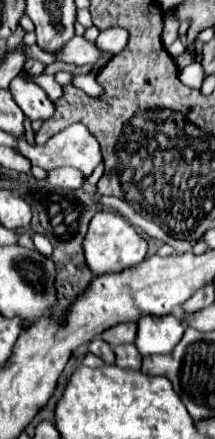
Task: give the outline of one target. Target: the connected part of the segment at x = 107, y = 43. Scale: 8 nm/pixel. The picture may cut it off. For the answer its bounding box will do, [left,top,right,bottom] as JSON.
[91,27,129,72]

